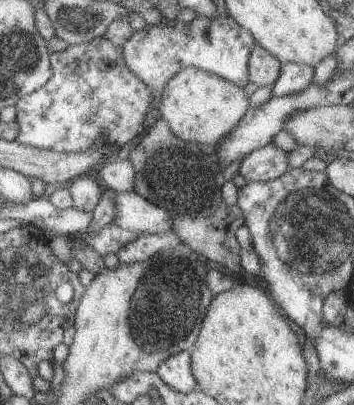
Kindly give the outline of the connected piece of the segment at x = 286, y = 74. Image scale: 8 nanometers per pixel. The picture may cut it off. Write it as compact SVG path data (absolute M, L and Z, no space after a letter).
M282 64L281 77L272 88L274 96L291 96L307 90L315 82L314 68L305 64Z

